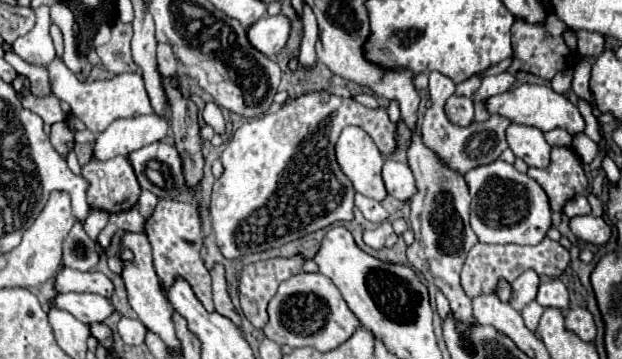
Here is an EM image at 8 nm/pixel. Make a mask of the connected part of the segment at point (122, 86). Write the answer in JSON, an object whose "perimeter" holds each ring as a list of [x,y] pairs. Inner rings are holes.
{"perimeter":[[[54,60],[48,66],[48,74],[50,74],[50,86],[52,86],[52,94],[62,100],[68,102],[72,108],[72,114],[76,118],[80,118],[86,128],[90,132],[94,132],[96,136],[100,132],[104,132],[110,122],[118,120],[118,118],[132,118],[132,116],[140,116],[140,114],[152,114],[152,104],[150,98],[146,94],[144,88],[144,80],[140,74],[118,74],[110,80],[98,80],[92,84],[80,82],[62,60]]]}

